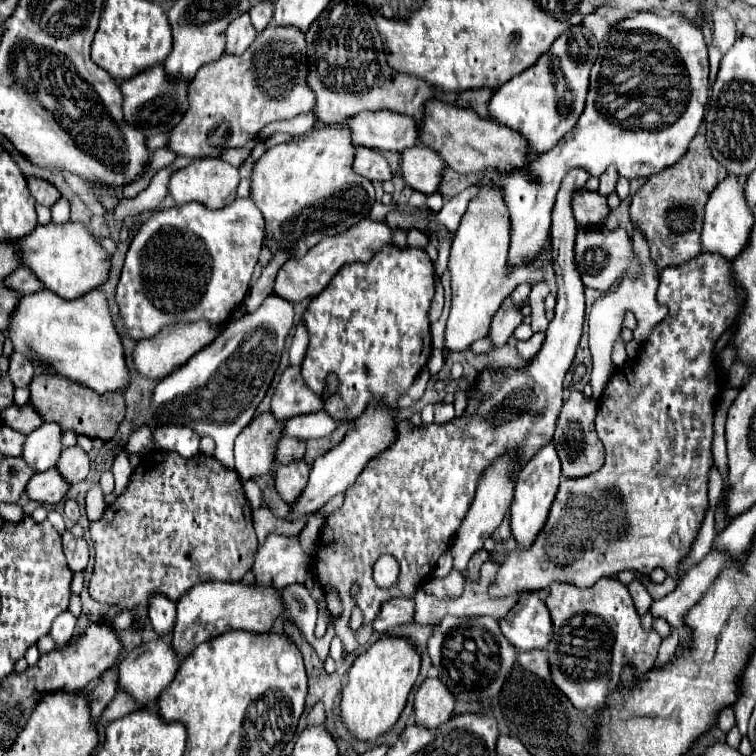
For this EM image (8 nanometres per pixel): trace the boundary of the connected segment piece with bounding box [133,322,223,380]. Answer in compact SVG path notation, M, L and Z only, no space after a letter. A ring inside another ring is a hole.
M171 324L171 328L163 328L157 336L149 338L149 340L139 340L133 360L137 364L137 370L145 376L145 378L153 378L153 380L161 380L165 376L169 376L173 370L177 370L179 366L183 366L193 354L197 354L199 350L203 350L205 346L209 346L219 334L221 328L209 328L209 324Z

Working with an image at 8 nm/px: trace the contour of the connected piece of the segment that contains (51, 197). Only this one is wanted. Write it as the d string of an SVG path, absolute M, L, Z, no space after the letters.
M27 178L27 186L29 186L29 192L33 194L33 198L43 206L53 206L61 198L59 190L53 184L49 184L47 180Z

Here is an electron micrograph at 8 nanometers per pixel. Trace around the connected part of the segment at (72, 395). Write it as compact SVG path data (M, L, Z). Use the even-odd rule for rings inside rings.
M37 372L33 376L29 390L31 390L31 404L41 414L41 418L45 422L61 424L63 432L75 430L77 434L85 434L89 438L99 438L103 442L109 442L125 418L125 398L121 392L97 394L91 388L85 388L83 384L45 372Z

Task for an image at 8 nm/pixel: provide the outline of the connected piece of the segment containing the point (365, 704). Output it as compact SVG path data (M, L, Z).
M383 636L365 654L359 654L347 672L347 684L341 698L341 716L345 726L359 740L377 740L389 732L401 716L409 692L417 682L421 668L419 652L409 636Z

